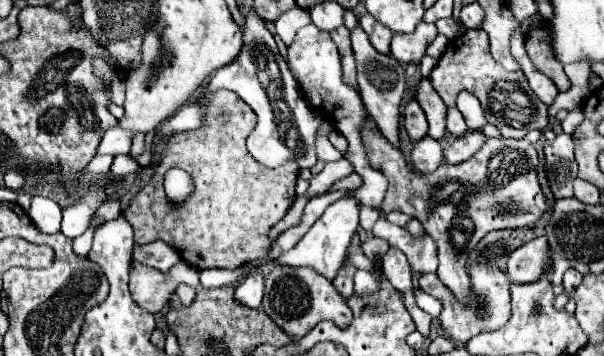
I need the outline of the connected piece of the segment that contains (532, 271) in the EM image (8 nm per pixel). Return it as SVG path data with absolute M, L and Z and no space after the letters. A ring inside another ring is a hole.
M538 237L524 243L508 257L506 273L512 283L520 285L534 283L540 277L544 277L544 273L548 275L552 271L554 271L554 259L546 237Z

